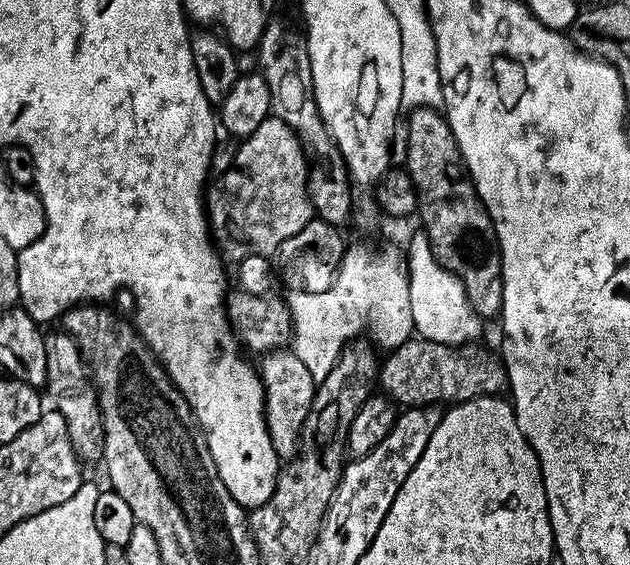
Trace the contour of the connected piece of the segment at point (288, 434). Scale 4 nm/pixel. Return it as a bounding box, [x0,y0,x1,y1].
[258,348,318,459]

